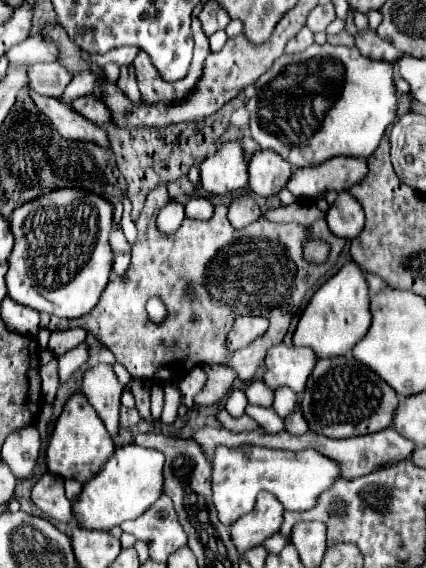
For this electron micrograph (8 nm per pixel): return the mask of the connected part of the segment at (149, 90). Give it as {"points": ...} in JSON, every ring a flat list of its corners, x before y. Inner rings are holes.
{"points":[[197,18,191,20,191,30,193,30,193,40,195,40,195,54,193,54,193,62,189,68,189,74,179,80,177,84,169,84,165,80,161,80,159,72,153,68,149,56,145,56,145,52,139,52,137,58,133,60,133,68,137,74,137,84,139,84,139,92,141,92,141,102,143,104,179,104,185,98,189,98,197,86,197,82,203,76,203,62,209,56,209,38,205,36,205,32,201,30,201,24]]}

